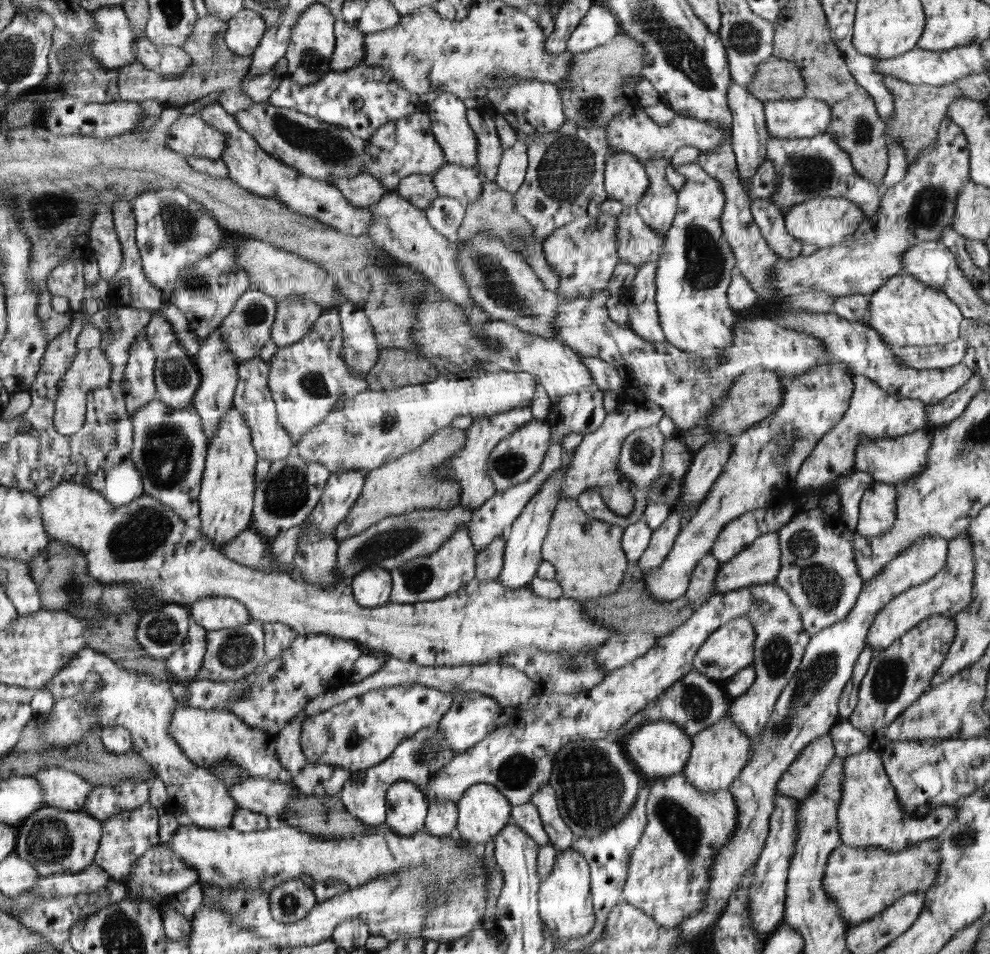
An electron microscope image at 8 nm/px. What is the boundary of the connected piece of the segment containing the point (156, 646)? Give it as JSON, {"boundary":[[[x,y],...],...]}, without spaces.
{"boundary":[[[178,603],[154,606],[143,612],[138,621],[137,641],[148,655],[166,661],[180,651],[191,622],[192,616],[187,606]]]}

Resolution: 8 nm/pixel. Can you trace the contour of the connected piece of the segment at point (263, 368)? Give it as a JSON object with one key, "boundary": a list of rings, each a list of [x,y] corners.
{"boundary":[[[260,357],[239,363],[239,383],[233,407],[242,412],[242,416],[247,420],[246,426],[250,428],[252,446],[258,453],[258,458],[265,458],[274,463],[287,458],[295,449],[292,446],[291,436],[288,436],[287,430],[280,424],[274,397],[268,388],[268,372],[270,372],[268,364],[269,362],[264,362]]]}

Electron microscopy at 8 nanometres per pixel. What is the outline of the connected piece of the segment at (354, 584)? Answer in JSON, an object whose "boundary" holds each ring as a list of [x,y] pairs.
{"boundary":[[[371,566],[354,576],[350,585],[360,605],[364,608],[376,608],[382,607],[391,598],[390,588],[394,587],[393,584],[394,580],[390,580],[388,570]]]}

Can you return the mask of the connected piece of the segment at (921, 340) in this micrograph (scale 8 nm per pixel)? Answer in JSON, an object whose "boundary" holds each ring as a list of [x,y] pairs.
{"boundary":[[[898,274],[867,296],[869,316],[866,324],[893,347],[943,345],[962,335],[965,319],[946,294],[924,285],[915,276]]]}

